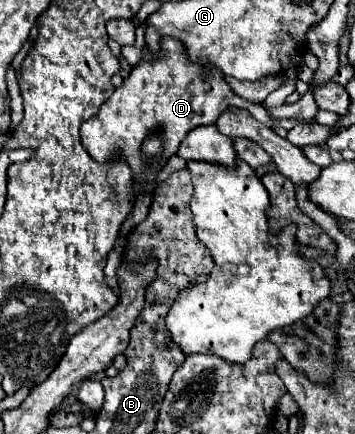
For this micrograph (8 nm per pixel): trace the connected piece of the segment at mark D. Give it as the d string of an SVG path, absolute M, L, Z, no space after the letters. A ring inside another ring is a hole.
M162 38L160 44L162 52L158 62L142 60L136 68L132 68L130 76L122 82L122 86L116 88L114 94L102 104L100 112L92 120L82 124L82 146L98 164L108 164L116 160L126 162L132 170L134 182L140 182L148 174L148 158L142 156L140 148L150 134L158 134L162 138L162 154L154 160L156 168L160 168L172 154L176 154L178 144L190 130L194 130L196 126L214 124L220 116L220 110L232 106L248 110L260 124L268 128L292 130L296 124L300 124L300 120L270 118L262 104L252 104L244 102L242 98L236 98L236 94L232 94L232 90L224 86L220 70L198 68L192 62L188 62L184 46L176 38ZM202 72L210 72L210 76L202 78Z

